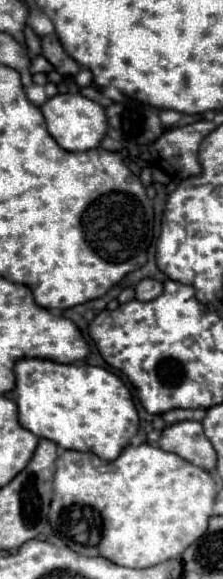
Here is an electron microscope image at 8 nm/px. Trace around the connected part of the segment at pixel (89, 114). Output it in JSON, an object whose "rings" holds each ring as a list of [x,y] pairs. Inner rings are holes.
{"rings":[[[58,94],[58,96],[50,98],[40,110],[46,118],[48,132],[54,136],[54,140],[64,150],[84,152],[84,150],[96,148],[108,130],[106,110],[98,102],[92,102],[92,100],[84,98],[82,94]]]}

